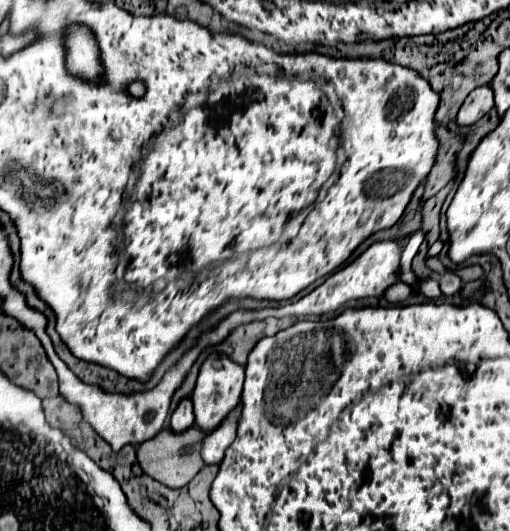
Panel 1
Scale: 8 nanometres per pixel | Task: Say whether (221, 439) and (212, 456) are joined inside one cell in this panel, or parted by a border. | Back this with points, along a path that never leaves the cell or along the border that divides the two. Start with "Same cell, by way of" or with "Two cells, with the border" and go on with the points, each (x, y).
Same cell, by way of (211, 446)

